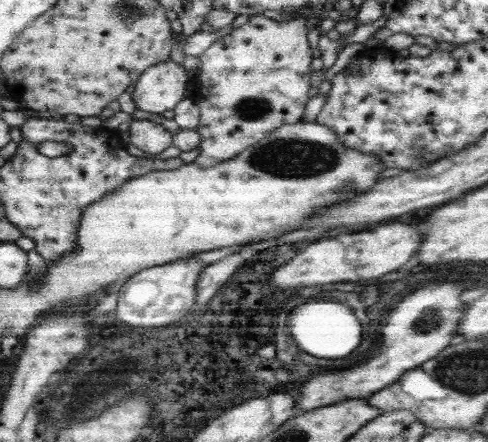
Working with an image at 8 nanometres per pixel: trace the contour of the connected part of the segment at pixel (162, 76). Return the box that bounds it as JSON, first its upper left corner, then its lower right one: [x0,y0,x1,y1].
[129,59,188,115]

